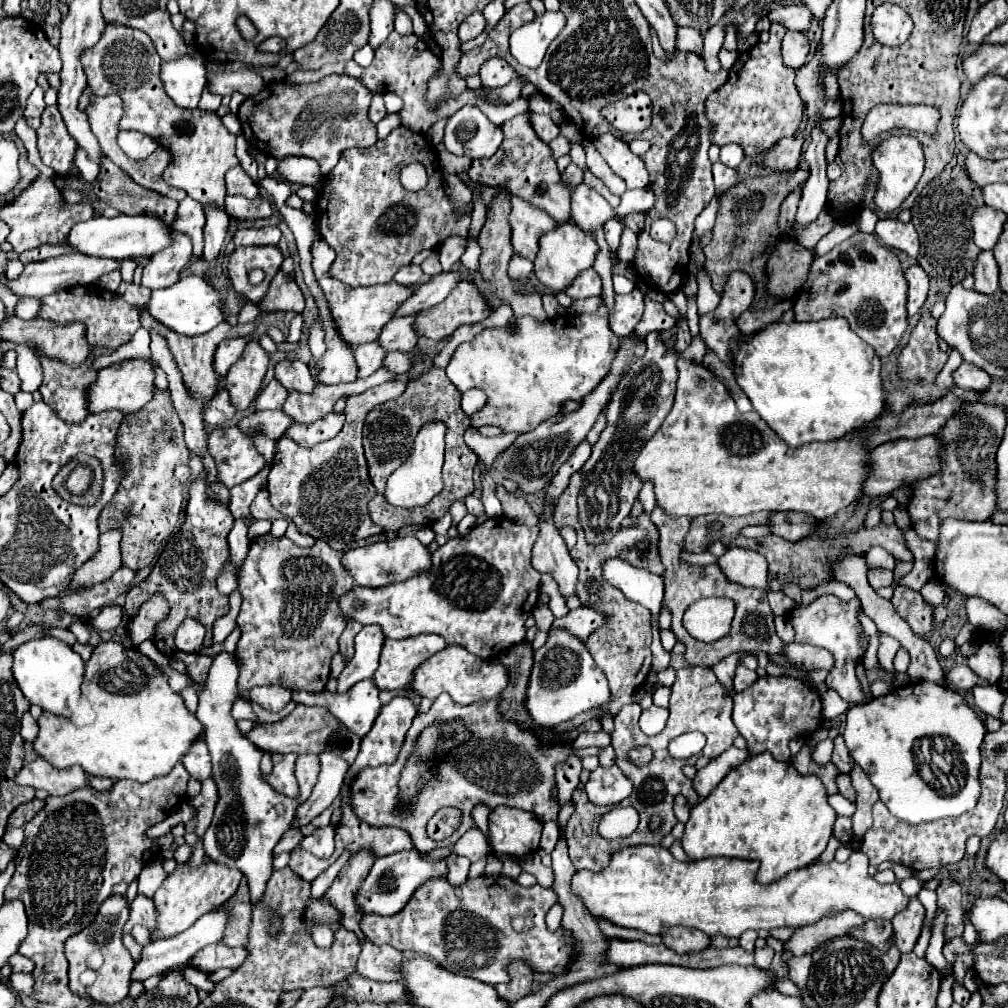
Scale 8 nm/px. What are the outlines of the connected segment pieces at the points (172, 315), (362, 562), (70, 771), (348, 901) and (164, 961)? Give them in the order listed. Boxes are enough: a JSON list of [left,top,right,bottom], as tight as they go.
[[151,276,225,336],[343,538,431,588],[17,758,89,796],[325,850,377,934],[133,906,229,980]]

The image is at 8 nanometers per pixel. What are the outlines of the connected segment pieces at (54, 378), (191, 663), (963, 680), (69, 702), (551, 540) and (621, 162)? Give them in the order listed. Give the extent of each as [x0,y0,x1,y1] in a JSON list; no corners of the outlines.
[[35,350,97,422],[125,472,233,684],[945,664,985,692],[13,636,85,718],[533,508,579,598],[593,134,649,190]]

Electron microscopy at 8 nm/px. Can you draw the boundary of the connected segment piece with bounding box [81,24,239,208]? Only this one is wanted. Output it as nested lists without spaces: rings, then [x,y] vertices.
[[[107,24],[101,40],[81,56],[87,84],[97,94],[117,94],[123,98],[123,116],[119,122],[121,130],[139,130],[153,136],[157,144],[173,152],[169,168],[163,172],[163,180],[175,188],[181,188],[193,200],[203,206],[224,206],[226,196],[225,172],[239,166],[235,156],[235,136],[223,126],[215,112],[185,112],[177,108],[165,94],[161,80],[161,58],[155,44],[143,30],[129,26]]]

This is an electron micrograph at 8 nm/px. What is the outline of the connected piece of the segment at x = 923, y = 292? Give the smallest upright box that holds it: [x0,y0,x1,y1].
[905,266,929,316]

